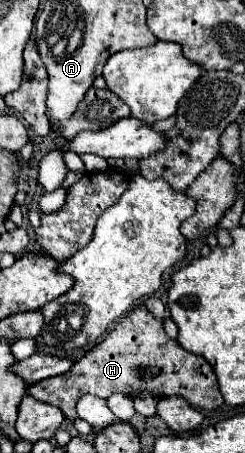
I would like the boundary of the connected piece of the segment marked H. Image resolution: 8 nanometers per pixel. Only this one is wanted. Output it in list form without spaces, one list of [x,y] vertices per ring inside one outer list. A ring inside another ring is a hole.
[[[140,304],[136,306],[128,316],[124,316],[114,330],[92,350],[88,350],[66,374],[52,376],[46,380],[40,380],[28,388],[28,394],[34,396],[40,402],[58,406],[66,418],[76,418],[76,404],[80,396],[84,394],[96,394],[98,398],[108,398],[110,394],[126,394],[126,396],[138,396],[138,394],[150,394],[154,398],[164,396],[182,396],[192,406],[200,410],[214,410],[222,406],[222,396],[218,392],[218,382],[214,368],[204,362],[202,356],[192,354],[184,350],[178,340],[168,338],[164,332],[162,320],[154,318],[152,312]],[[138,366],[154,366],[160,368],[160,374],[150,378],[138,378],[134,370]]]

